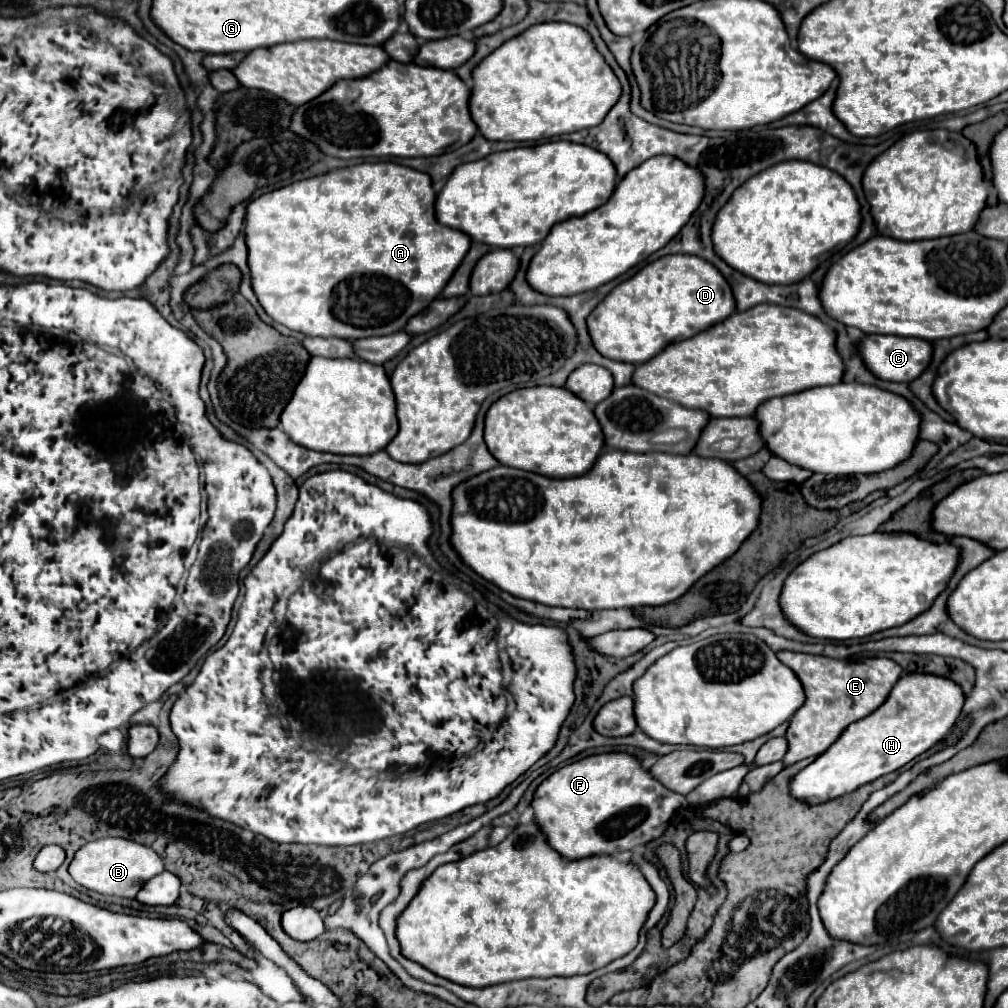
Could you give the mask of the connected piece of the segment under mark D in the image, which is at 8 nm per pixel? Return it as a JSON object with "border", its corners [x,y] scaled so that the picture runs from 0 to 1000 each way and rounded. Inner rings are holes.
{"border":[[[669,252],[641,262],[631,274],[611,284],[585,312],[583,323],[597,353],[623,361],[639,361],[661,343],[683,337],[730,310],[724,282],[710,264],[692,254]]]}

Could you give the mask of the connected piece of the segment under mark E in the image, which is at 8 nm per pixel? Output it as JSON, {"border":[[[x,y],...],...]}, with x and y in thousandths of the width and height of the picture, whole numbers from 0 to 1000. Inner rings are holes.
{"border":[[[774,645],[772,653],[790,667],[800,687],[800,696],[786,710],[780,726],[780,760],[819,746],[819,742],[831,734],[831,730],[841,718],[855,714],[857,710],[865,708],[871,700],[877,698],[885,681],[891,677],[895,669],[893,659],[889,659],[883,653],[859,653],[857,657],[843,657],[784,645]]]}

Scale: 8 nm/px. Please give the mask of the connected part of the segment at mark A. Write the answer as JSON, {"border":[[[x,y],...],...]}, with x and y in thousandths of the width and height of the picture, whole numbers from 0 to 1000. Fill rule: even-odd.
{"border":[[[373,161],[373,163],[353,163],[345,167],[335,167],[319,175],[312,175],[306,179],[292,181],[284,187],[272,188],[268,192],[262,192],[254,196],[244,210],[244,242],[246,242],[246,260],[250,270],[250,286],[260,302],[260,306],[278,321],[282,321],[288,327],[300,329],[304,333],[335,333],[335,335],[365,335],[365,333],[383,333],[389,329],[401,327],[403,319],[419,310],[429,298],[433,298],[442,284],[442,280],[448,276],[450,268],[456,264],[458,256],[462,254],[462,248],[466,246],[466,234],[458,232],[454,228],[446,228],[444,224],[438,224],[431,214],[431,198],[433,190],[429,187],[429,179],[425,173],[415,171],[411,167],[401,167],[397,163],[389,161]]]}

